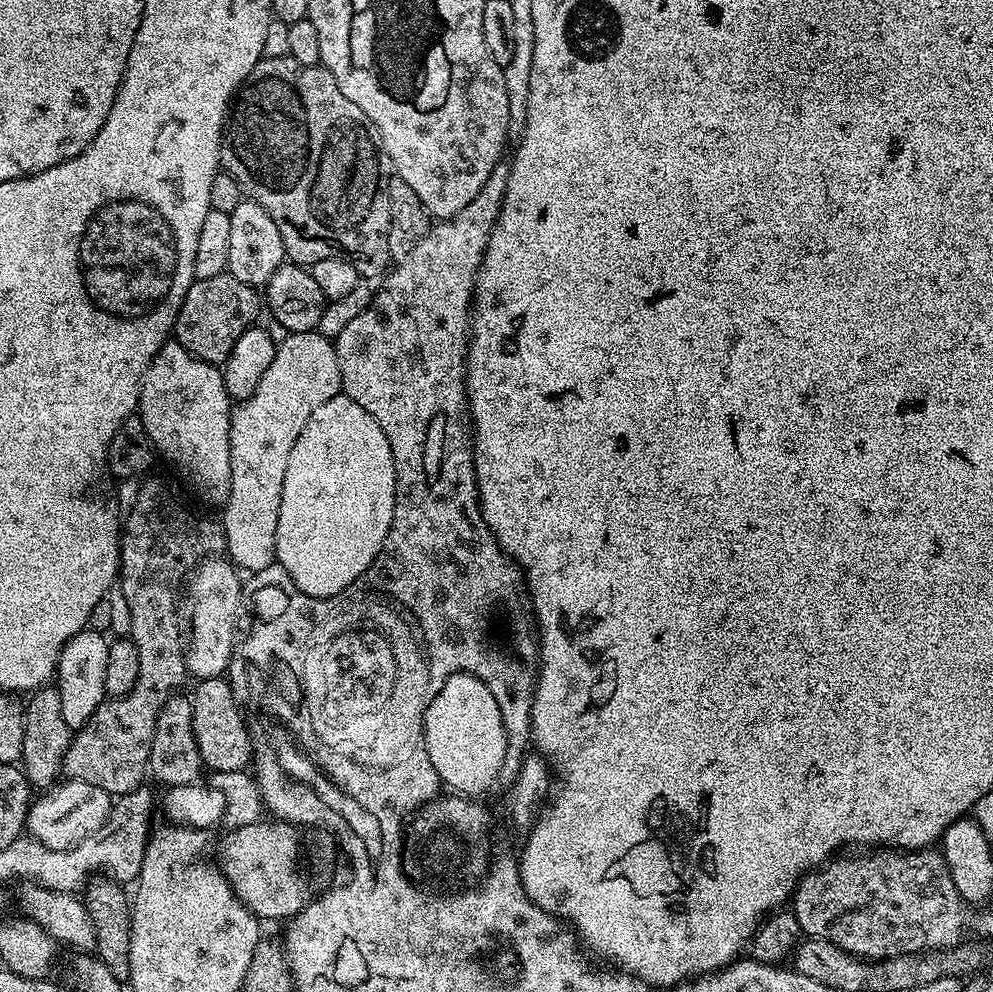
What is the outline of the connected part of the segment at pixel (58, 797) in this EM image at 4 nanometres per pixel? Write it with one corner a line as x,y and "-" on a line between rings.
65,779
31,801
26,832
42,846
54,851
69,851
88,835
93,835
106,822
113,806
113,797
90,782

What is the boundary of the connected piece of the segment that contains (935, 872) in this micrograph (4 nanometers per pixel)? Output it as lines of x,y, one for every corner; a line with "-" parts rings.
927,847
921,848
919,850
872,850
869,852
872,852
869,854
869,856
844,856
848,854
837,855
835,858
827,861
827,863
825,863
823,866
811,872
807,872
807,874
802,877
798,885
798,890
793,892
790,897
790,910
798,918
798,922
800,923
800,931
805,937
815,938
817,940
825,940
826,942
830,942
834,946
838,946
842,950
846,950
850,953
851,956
858,956
870,961
882,960
890,956
901,956
902,954
906,954
907,952
938,952
941,948
953,948
955,944
961,943
963,936
960,935
962,935
964,932
964,908
966,909
966,904
965,901
961,900
960,895
958,894
958,890
954,886
954,878
950,874
947,862
944,861
943,851
933,850
931,847

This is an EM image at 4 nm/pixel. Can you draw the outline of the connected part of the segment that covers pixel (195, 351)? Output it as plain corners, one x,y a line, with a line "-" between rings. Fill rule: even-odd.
226,270
222,274
214,274
214,278
195,279
190,290
186,290
186,298
180,307
174,339
194,358
202,358
202,362
207,364
223,366
230,350
234,350
234,342
238,342
244,331
257,323
256,315
259,312
262,312
262,300
257,289
246,282
238,282
238,278
231,276

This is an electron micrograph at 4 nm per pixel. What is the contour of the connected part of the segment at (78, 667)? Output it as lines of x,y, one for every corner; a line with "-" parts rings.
91,626
82,629
74,638
62,646
62,654
58,658
56,667
55,687
62,698
62,718
66,718
66,726
73,730
83,728
84,723
98,710
98,706
106,699
106,658
108,657
108,646
110,640
105,633
96,632

